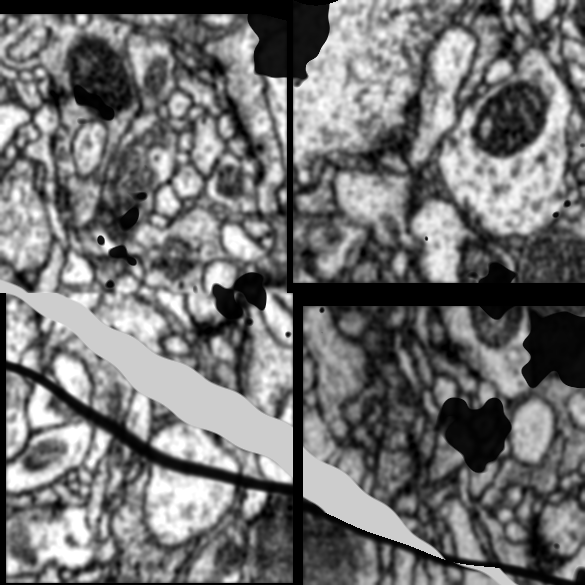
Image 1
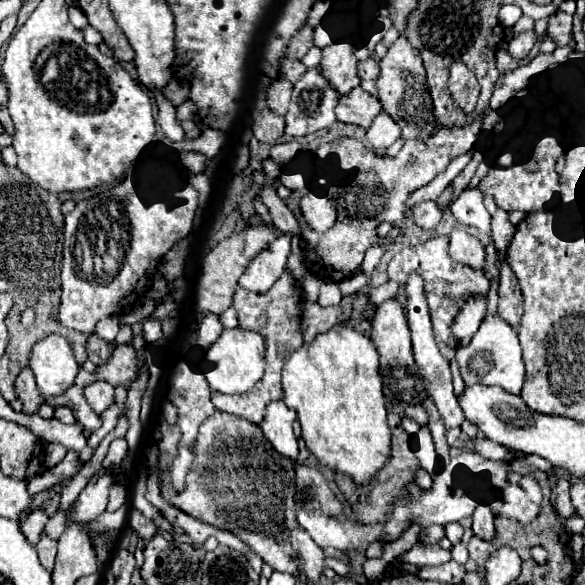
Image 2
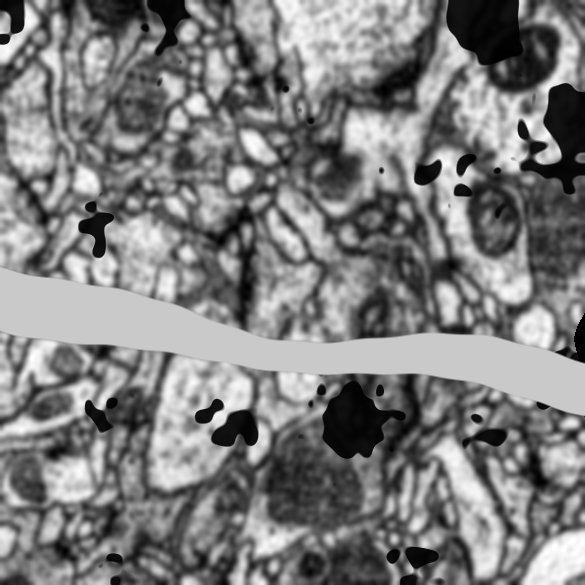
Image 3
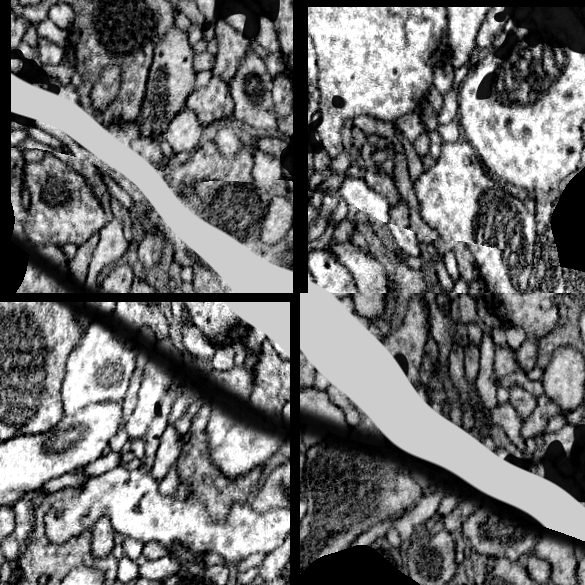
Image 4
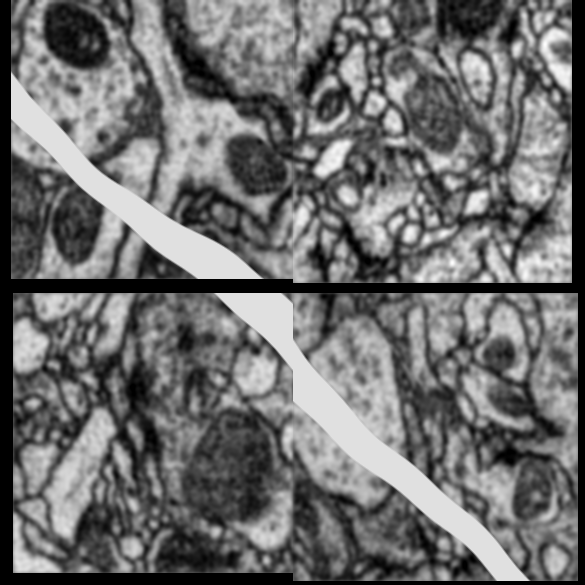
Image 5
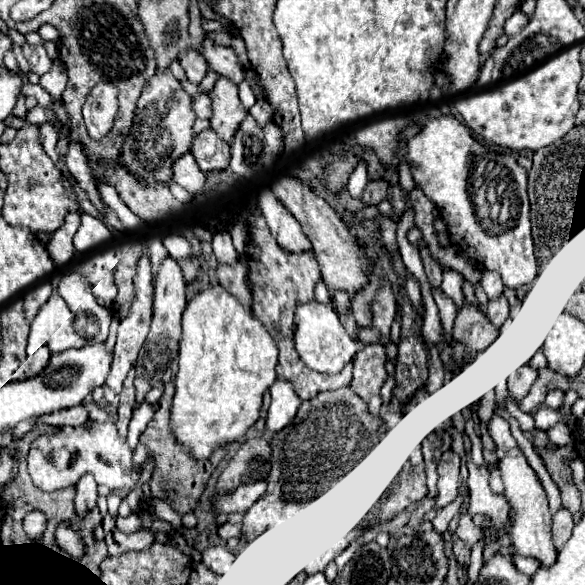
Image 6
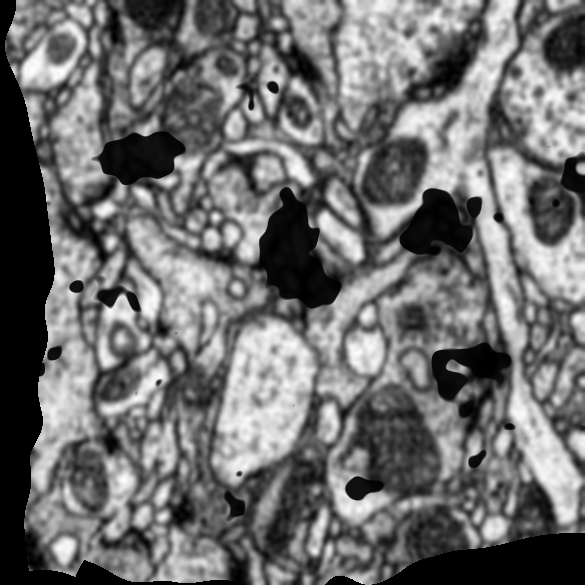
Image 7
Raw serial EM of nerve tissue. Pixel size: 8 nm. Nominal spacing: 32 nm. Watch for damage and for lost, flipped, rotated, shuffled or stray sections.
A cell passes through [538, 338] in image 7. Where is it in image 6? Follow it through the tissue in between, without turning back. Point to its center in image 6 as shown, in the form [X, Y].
[498, 311]

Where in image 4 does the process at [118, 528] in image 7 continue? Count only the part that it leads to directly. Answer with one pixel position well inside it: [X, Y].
[103, 538]

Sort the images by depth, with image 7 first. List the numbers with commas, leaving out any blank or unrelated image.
7, 5, 3, 1, 6, 2, 4

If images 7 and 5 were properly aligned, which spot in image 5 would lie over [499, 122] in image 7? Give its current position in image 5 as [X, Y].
[147, 117]

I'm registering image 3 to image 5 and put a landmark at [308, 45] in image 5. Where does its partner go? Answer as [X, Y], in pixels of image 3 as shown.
[265, 55]

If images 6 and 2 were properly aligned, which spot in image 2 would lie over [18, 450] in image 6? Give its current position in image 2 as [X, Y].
[554, 486]

